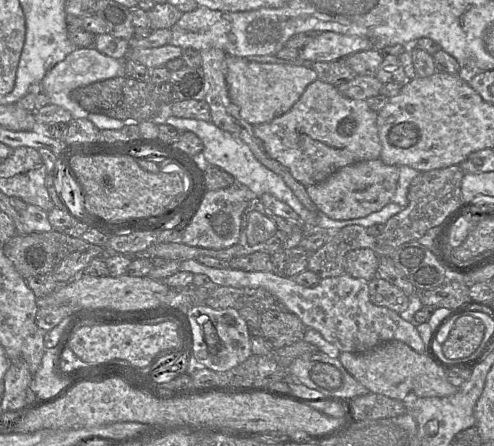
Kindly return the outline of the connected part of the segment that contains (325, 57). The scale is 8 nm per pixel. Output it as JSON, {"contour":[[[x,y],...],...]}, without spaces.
{"contour":[[[321,32],[300,50],[300,59],[309,62],[329,62],[373,49],[373,43],[365,37]]]}

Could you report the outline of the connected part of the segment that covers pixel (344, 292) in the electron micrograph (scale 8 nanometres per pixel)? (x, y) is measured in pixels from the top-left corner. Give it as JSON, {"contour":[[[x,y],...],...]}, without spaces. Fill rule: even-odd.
{"contour":[[[197,259],[182,261],[179,271],[188,271],[193,274],[205,274],[218,286],[234,288],[264,288],[270,295],[276,297],[282,307],[297,315],[306,328],[317,330],[328,342],[338,348],[340,352],[364,353],[374,347],[392,340],[405,343],[418,353],[424,353],[424,343],[412,322],[400,317],[398,313],[383,306],[377,306],[370,300],[368,281],[354,278],[348,274],[337,277],[321,278],[320,282],[313,287],[304,287],[298,284],[293,277],[277,275],[271,271],[244,271],[239,269],[218,269],[201,264]]]}

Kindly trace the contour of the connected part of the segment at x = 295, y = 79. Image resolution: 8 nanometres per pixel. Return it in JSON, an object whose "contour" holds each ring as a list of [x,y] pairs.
{"contour":[[[227,56],[226,59],[226,81],[229,96],[232,102],[238,106],[241,117],[253,126],[268,123],[289,111],[299,100],[307,86],[317,79],[317,73],[311,66],[259,63],[236,56]]]}

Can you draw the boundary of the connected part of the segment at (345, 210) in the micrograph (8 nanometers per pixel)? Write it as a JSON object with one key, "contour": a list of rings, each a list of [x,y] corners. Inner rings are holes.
{"contour":[[[379,158],[357,162],[330,175],[324,181],[306,186],[306,192],[318,210],[334,220],[365,217],[392,201],[399,177],[398,166],[386,165]]]}

